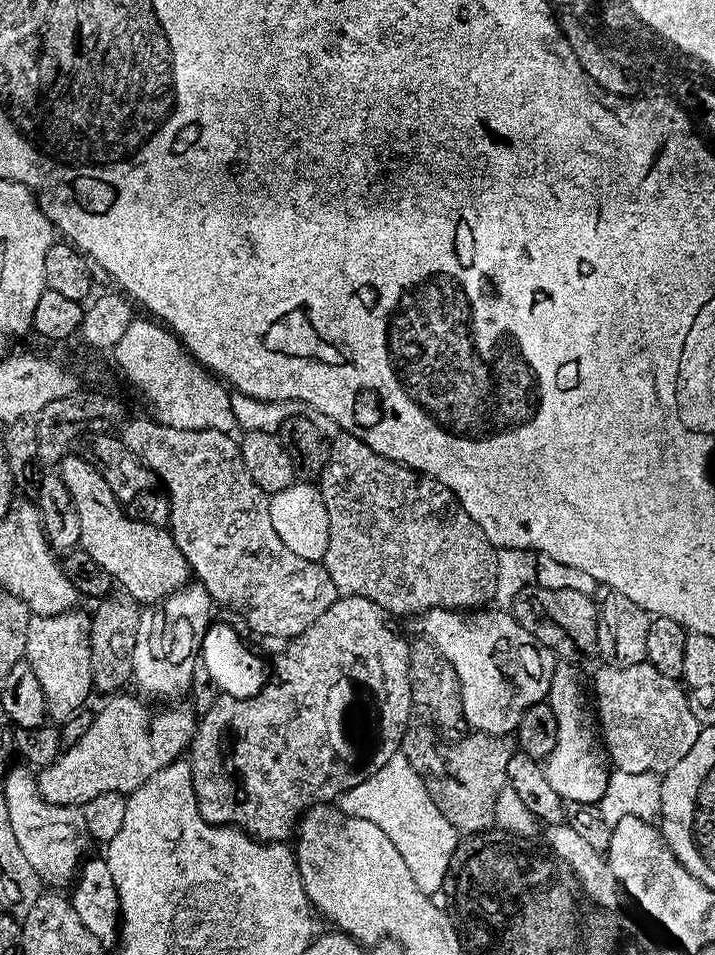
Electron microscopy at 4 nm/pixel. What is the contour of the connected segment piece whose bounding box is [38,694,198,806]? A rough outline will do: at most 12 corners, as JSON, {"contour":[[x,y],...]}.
{"contour":[[124,695],[39,769],[43,800],[127,794],[185,755],[191,707]]}

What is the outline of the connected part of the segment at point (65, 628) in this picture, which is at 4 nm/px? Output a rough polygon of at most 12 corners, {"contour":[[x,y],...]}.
{"contour":[[33,615],[24,659],[47,715],[64,722],[93,691],[88,621]]}

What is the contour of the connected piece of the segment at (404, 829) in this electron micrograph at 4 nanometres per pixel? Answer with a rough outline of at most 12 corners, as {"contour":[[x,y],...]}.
{"contour":[[402,754],[341,794],[398,846],[418,890],[445,887],[456,828]]}

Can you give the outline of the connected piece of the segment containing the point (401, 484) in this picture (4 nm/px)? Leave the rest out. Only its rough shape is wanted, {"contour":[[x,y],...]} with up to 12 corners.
{"contour":[[341,434],[318,487],[340,596],[476,610],[497,549],[453,492]]}

